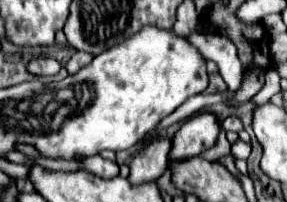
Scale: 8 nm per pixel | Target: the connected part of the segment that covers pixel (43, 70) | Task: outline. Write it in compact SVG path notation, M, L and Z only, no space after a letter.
M36 56L26 66L26 70L30 74L34 74L34 76L54 76L54 74L58 74L60 68L62 66L54 58L50 58L50 56Z

